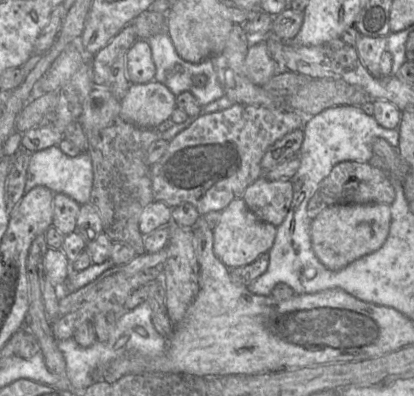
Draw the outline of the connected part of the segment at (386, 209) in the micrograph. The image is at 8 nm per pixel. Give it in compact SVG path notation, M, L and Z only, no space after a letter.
M385 203L335 204L324 208L310 224L312 249L329 270L340 270L355 260L377 251L386 241L391 207Z

